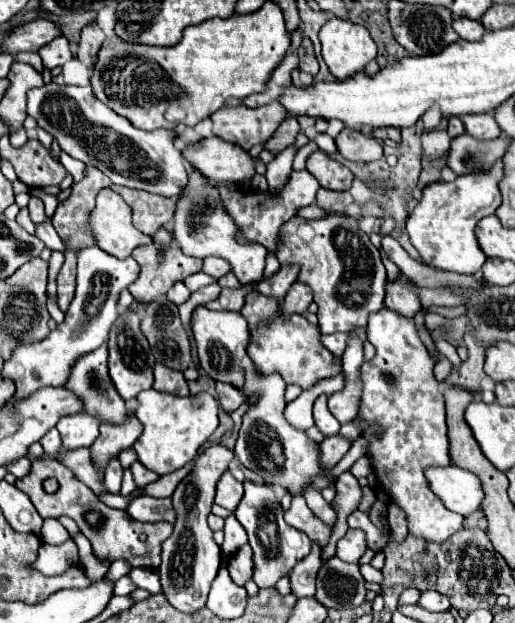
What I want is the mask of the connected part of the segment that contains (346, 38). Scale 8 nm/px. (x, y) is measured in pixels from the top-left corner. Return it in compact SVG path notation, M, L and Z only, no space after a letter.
M331 17L319 31L321 57L331 75L339 81L365 69L377 55L377 45L369 31L347 19Z

